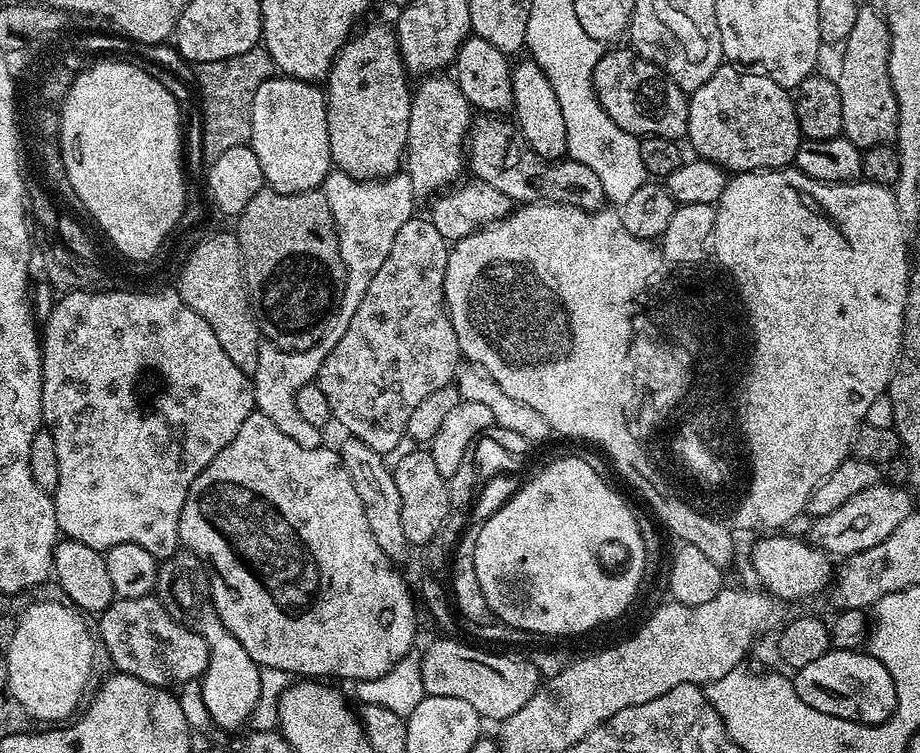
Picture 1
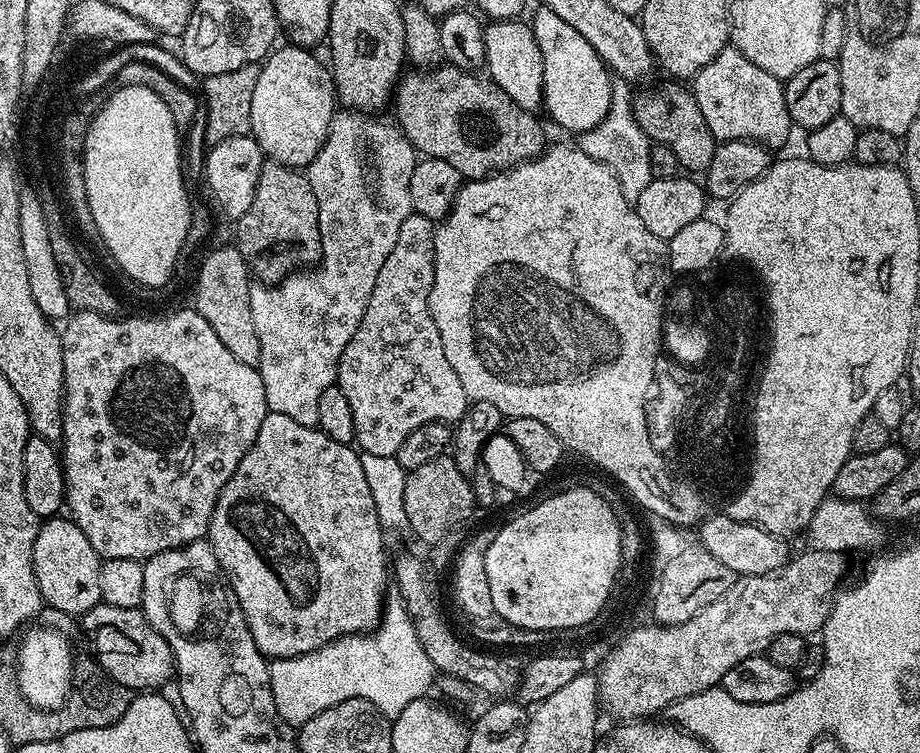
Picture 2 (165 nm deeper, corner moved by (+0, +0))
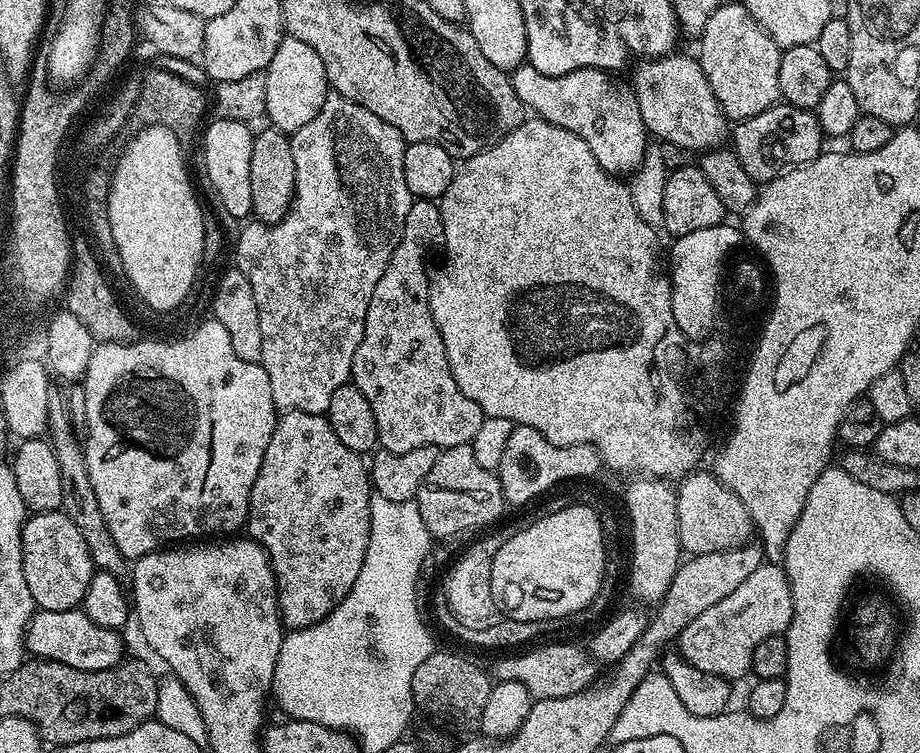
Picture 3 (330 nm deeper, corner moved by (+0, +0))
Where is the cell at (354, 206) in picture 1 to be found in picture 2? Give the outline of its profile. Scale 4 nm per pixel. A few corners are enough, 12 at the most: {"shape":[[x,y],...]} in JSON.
{"shape":[[337,111],[306,169],[320,259],[256,282],[269,412],[317,427],[418,153]]}

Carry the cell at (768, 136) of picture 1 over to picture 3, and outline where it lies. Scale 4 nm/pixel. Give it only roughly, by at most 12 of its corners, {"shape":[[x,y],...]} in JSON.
{"shape":[[743,3],[698,37],[702,74],[729,121],[780,100],[782,50]]}

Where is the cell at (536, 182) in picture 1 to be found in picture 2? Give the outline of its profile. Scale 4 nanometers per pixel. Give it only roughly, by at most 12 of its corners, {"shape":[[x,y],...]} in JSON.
{"shape":[[401,75],[417,153],[480,180],[533,160],[544,128],[491,78]]}

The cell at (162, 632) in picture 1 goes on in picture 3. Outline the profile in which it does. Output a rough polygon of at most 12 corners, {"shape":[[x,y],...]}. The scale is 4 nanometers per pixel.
{"shape":[[36,610],[35,659],[97,672],[125,659],[117,629],[82,610]]}

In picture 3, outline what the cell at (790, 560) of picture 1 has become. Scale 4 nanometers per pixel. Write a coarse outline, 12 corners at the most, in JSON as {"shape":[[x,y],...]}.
{"shape":[[708,470],[676,488],[678,538],[701,556],[741,548],[752,519]]}

